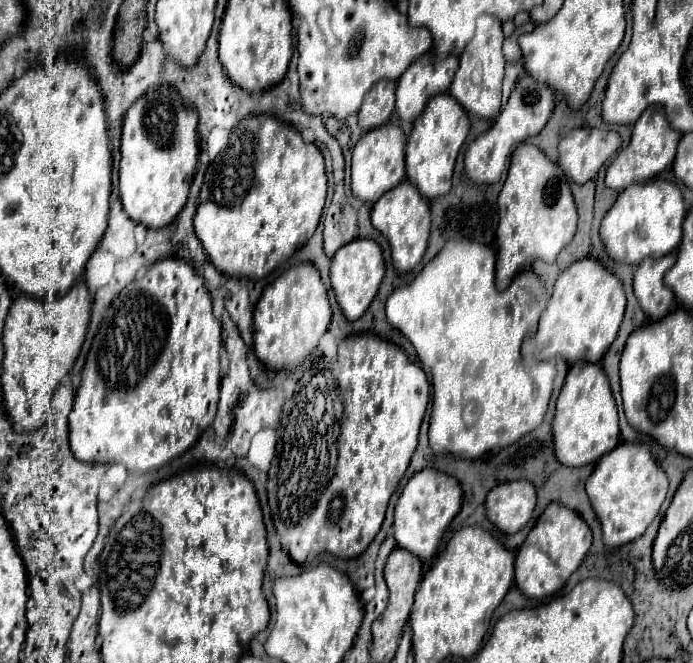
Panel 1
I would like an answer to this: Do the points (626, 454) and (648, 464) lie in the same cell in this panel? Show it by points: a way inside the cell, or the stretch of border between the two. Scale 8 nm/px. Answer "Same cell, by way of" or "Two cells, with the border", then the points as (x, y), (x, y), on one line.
Same cell, by way of (641, 454)

